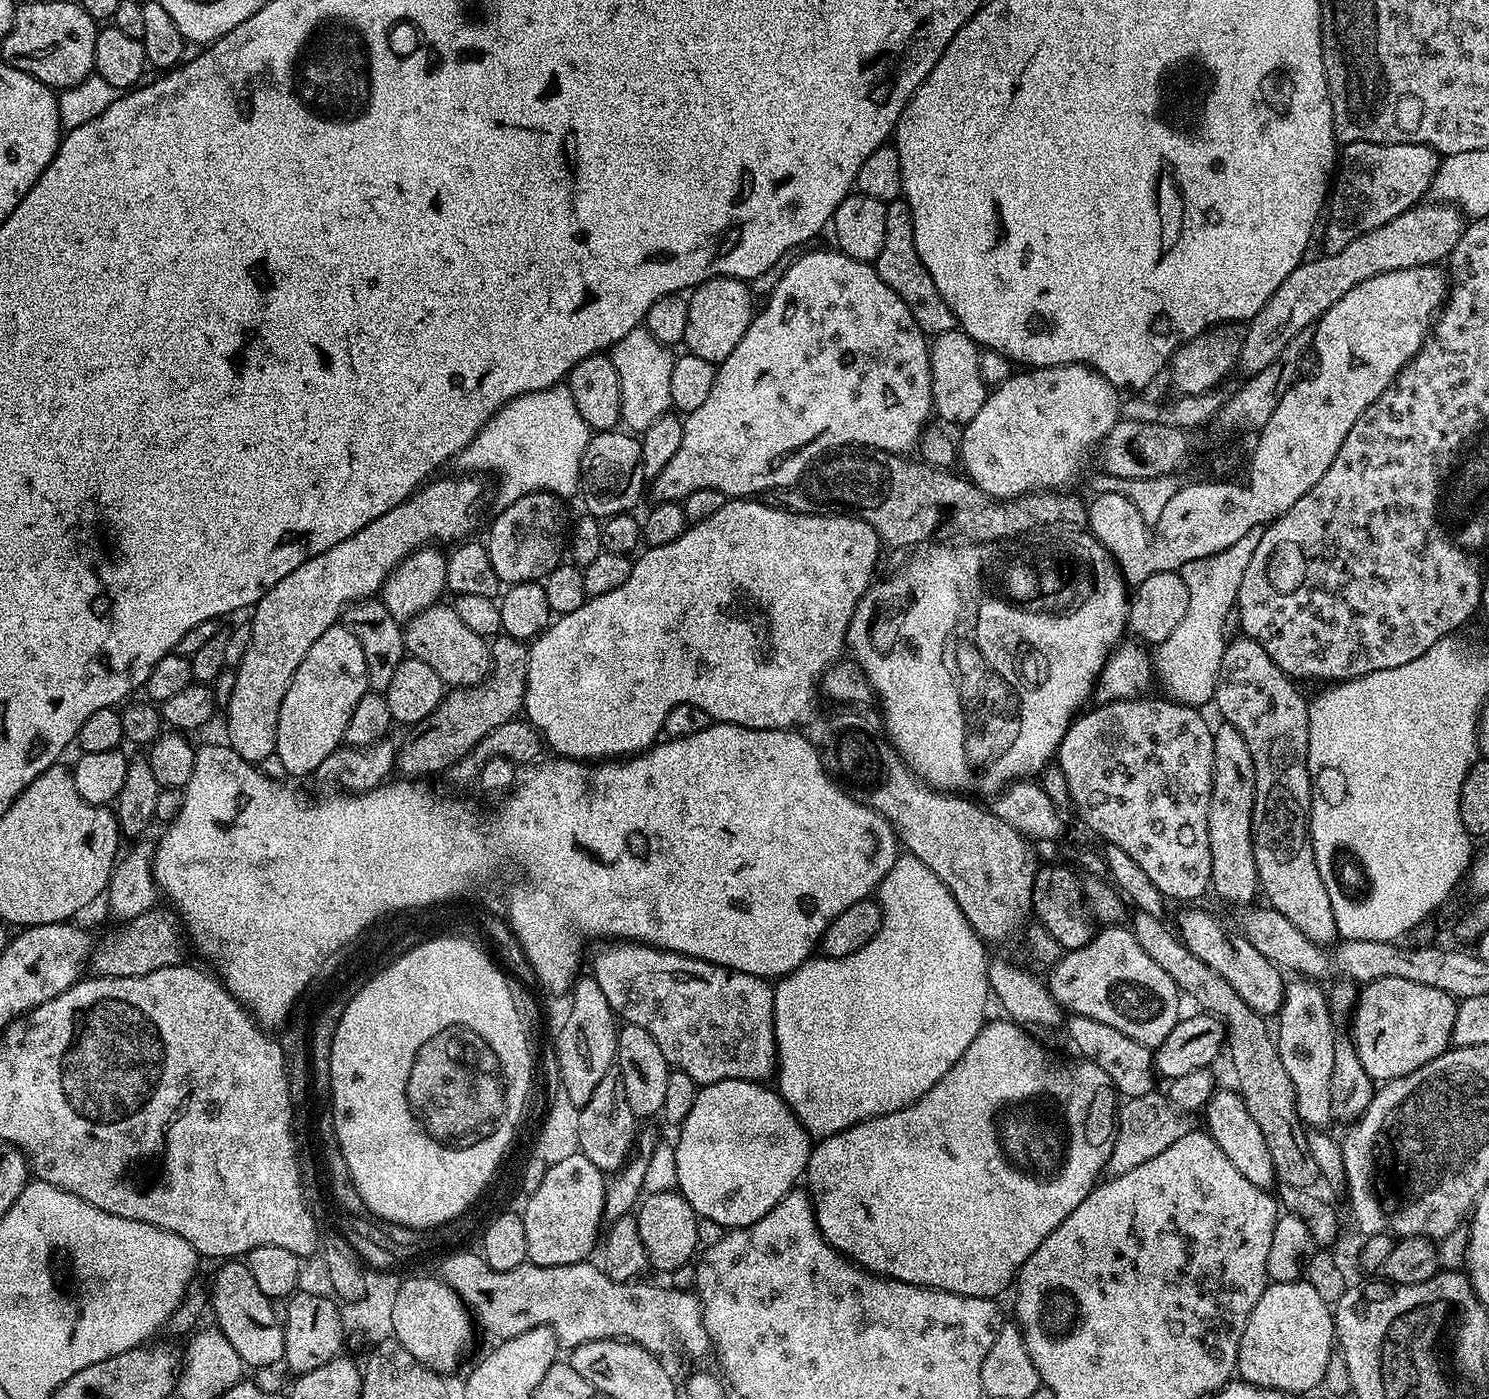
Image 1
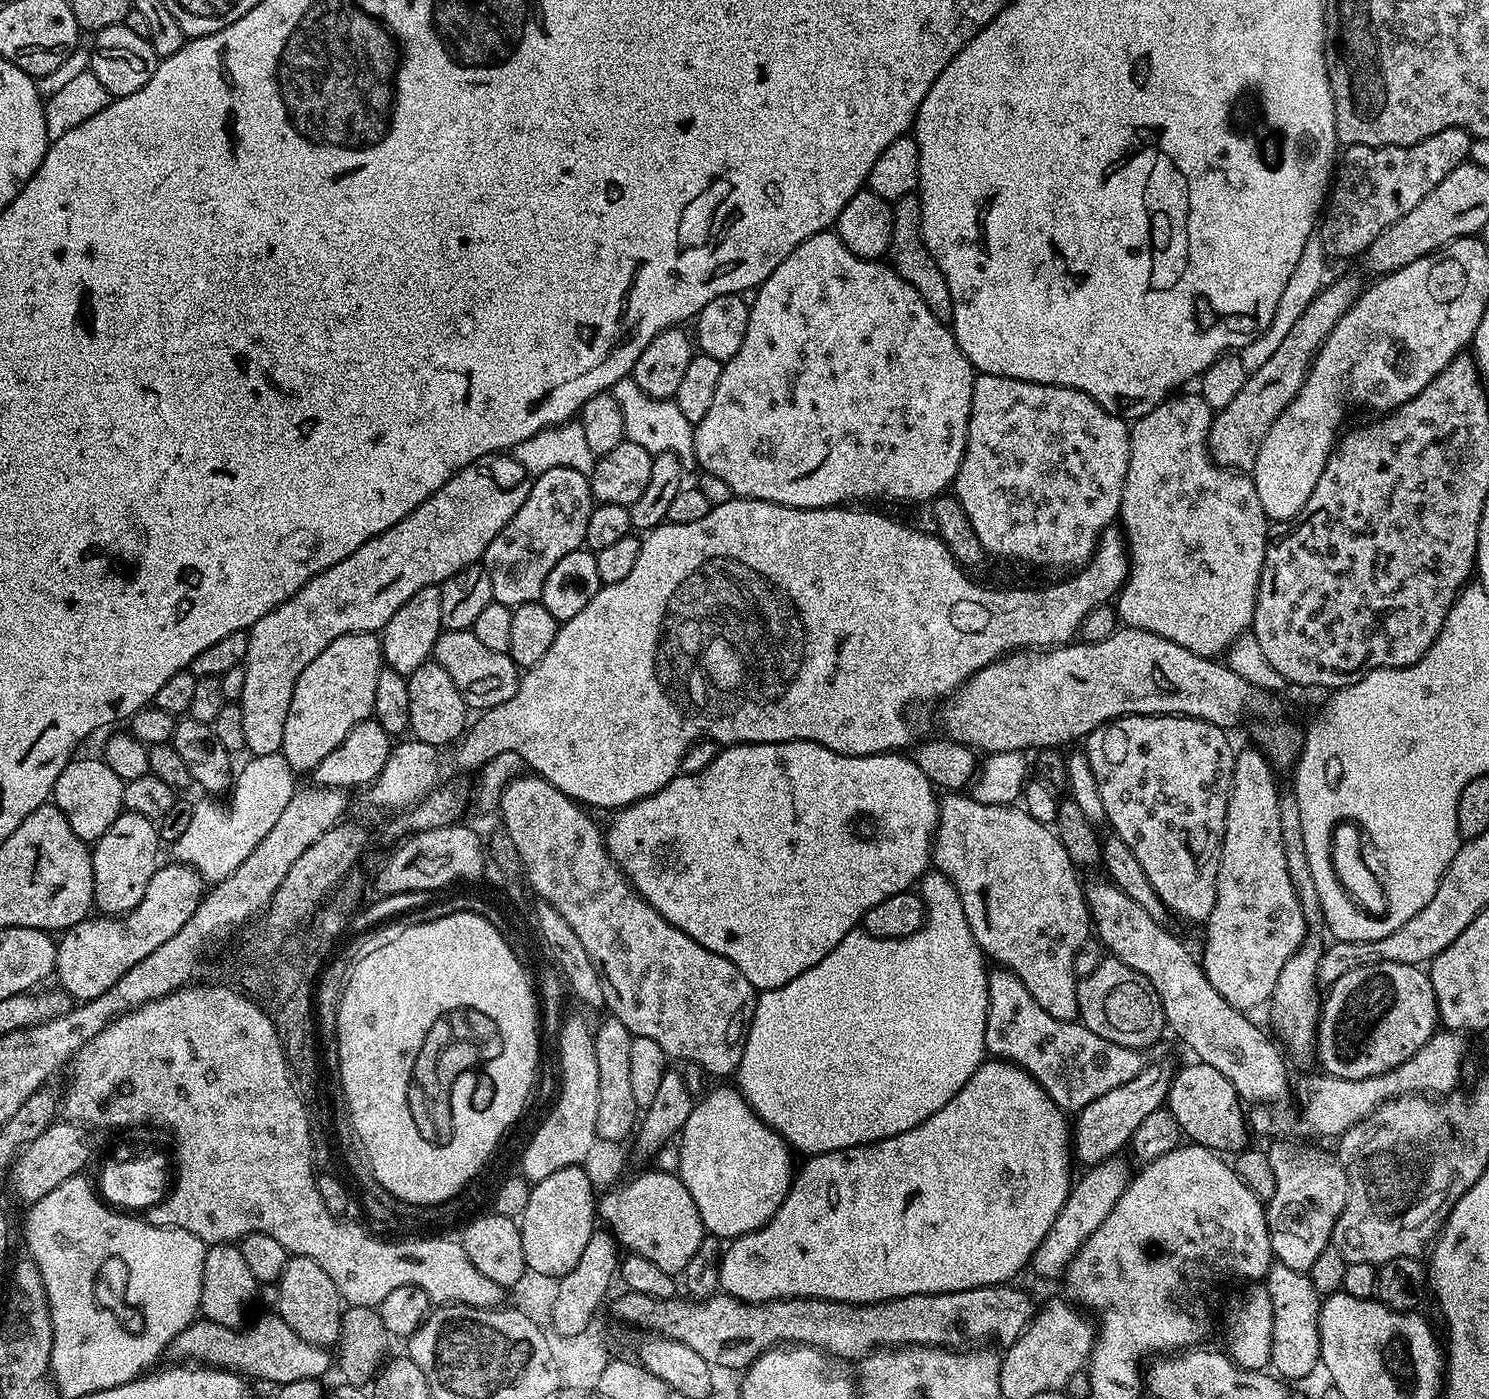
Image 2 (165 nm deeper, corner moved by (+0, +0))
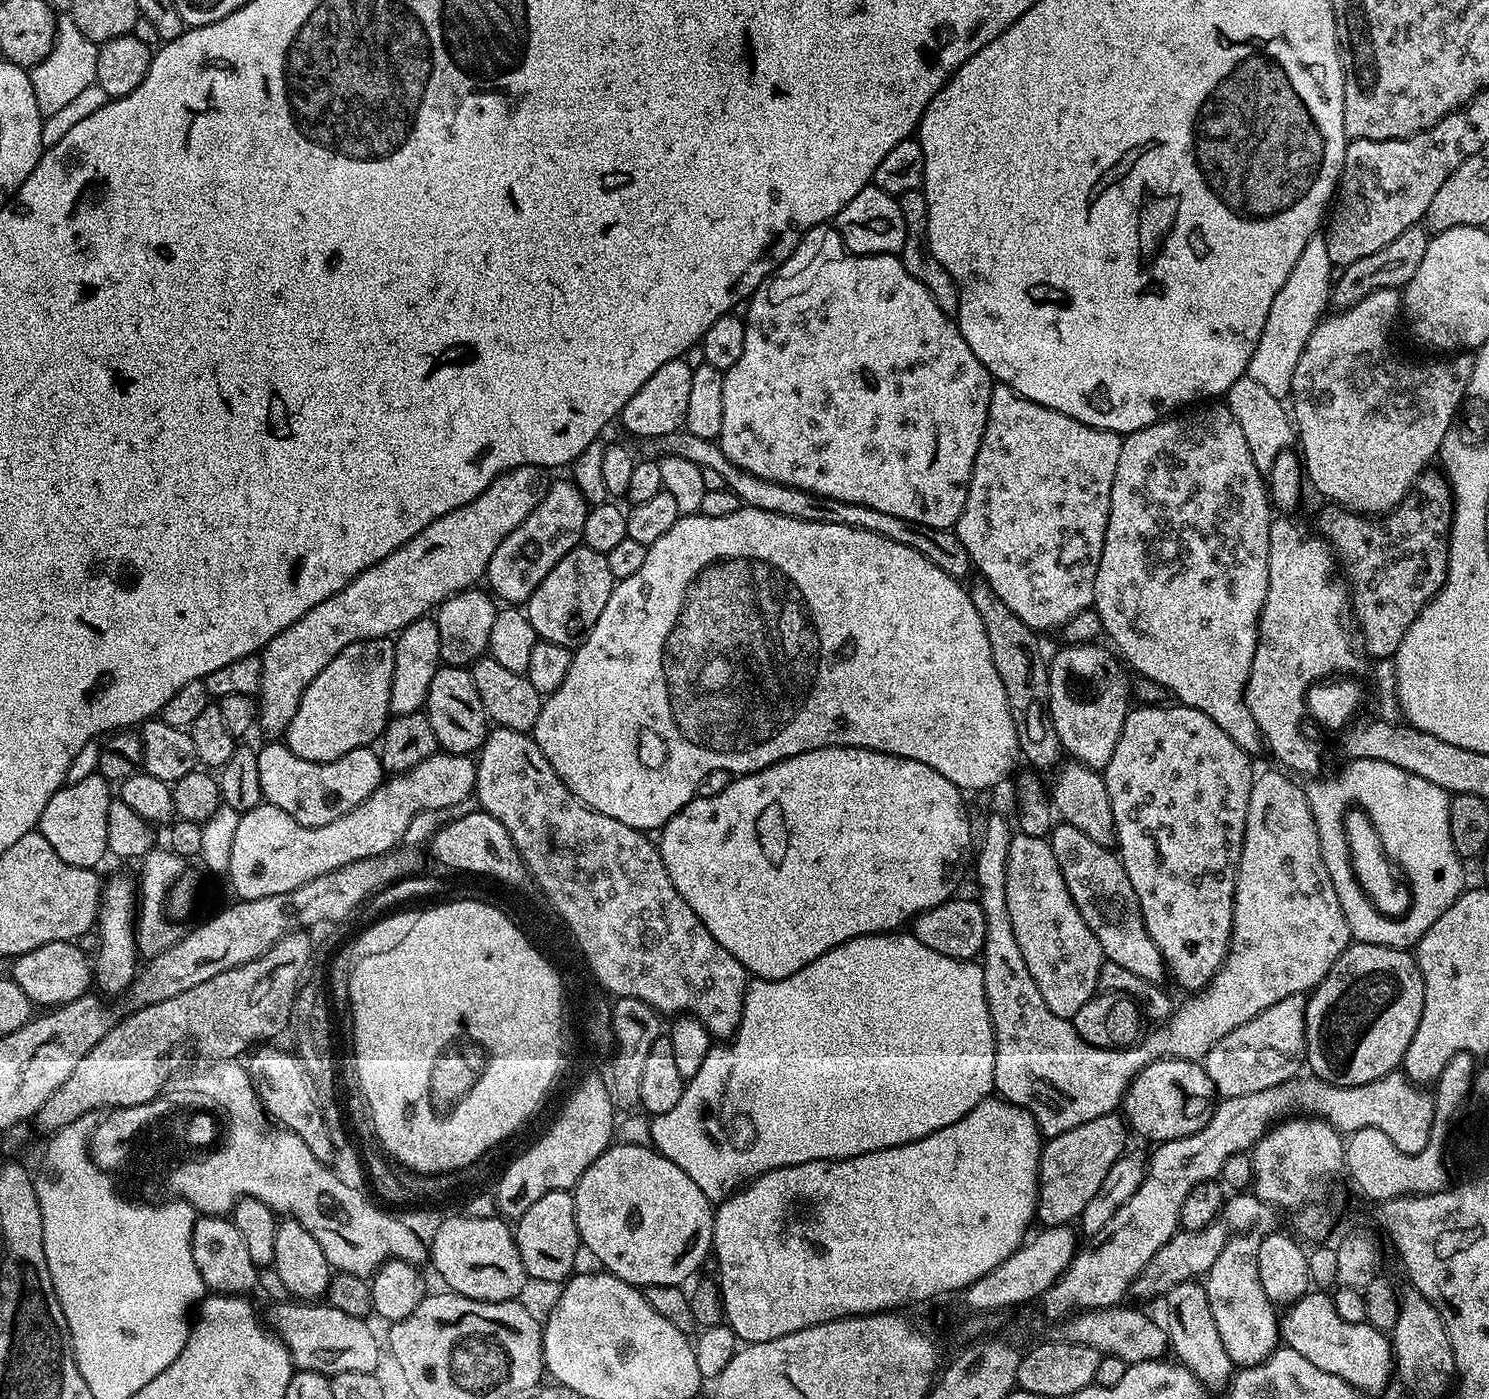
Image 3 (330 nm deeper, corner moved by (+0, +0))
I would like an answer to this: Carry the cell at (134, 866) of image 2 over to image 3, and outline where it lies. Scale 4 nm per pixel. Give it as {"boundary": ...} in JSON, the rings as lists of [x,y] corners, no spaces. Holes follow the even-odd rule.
{"boundary":[[[116,876],[108,885],[103,885],[98,896],[98,919],[94,925],[95,931],[100,931],[100,953],[94,956],[94,984],[105,997],[120,996],[131,987],[132,981],[138,975],[138,951],[136,948],[136,915],[138,892],[134,887],[134,880],[128,876]]]}

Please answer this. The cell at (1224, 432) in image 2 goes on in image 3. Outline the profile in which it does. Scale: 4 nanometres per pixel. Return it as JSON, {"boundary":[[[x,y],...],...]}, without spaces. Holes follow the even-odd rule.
{"boundary":[[[1415,224],[1406,229],[1394,242],[1382,246],[1374,254],[1366,254],[1366,258],[1358,258],[1358,262],[1347,265],[1344,272],[1335,277],[1332,285],[1331,307],[1336,310],[1350,308],[1362,302],[1370,294],[1374,294],[1383,288],[1403,289],[1405,284],[1414,278],[1414,270],[1418,270],[1418,265],[1422,262],[1422,254],[1426,254],[1426,246],[1430,239],[1430,232],[1427,227]]]}

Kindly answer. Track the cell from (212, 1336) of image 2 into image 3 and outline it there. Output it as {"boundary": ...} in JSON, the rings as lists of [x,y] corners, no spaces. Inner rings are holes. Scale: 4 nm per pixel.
{"boundary":[[[288,1302],[292,1304],[276,1304],[272,1309],[269,1310],[268,1316],[266,1312],[266,1320],[270,1325],[273,1332],[276,1333],[277,1336],[280,1337],[280,1341],[284,1343],[286,1347],[288,1347],[288,1353],[290,1354],[290,1358],[292,1359],[293,1365],[299,1371],[302,1372],[317,1372],[318,1374],[322,1374],[323,1376],[327,1376],[329,1378],[333,1376],[337,1376],[338,1374],[342,1374],[343,1372],[371,1372],[375,1373],[377,1369],[381,1367],[380,1364],[380,1348],[382,1352],[382,1344],[376,1341],[376,1336],[372,1333],[372,1328],[368,1325],[369,1321],[367,1319],[360,1319],[358,1317],[352,1317],[350,1314],[344,1313],[342,1310],[334,1309],[327,1302]]]}

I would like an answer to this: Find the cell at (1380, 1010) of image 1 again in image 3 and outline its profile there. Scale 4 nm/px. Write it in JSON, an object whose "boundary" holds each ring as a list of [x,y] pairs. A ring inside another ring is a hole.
{"boundary":[[[1353,942],[1348,945],[1348,949],[1341,954],[1338,958],[1338,962],[1334,962],[1334,966],[1330,966],[1330,970],[1326,974],[1326,978],[1322,981],[1317,988],[1312,989],[1310,995],[1307,997],[1304,1006],[1304,1017],[1306,1018],[1306,1042],[1308,1043],[1308,1050],[1306,1053],[1306,1064],[1310,1069],[1312,1067],[1311,1075],[1318,1080],[1325,1080],[1328,1084],[1335,1084],[1338,1088],[1349,1088],[1350,1086],[1362,1086],[1366,1082],[1374,1082],[1378,1078],[1382,1078],[1387,1072],[1395,1072],[1404,1063],[1404,1055],[1406,1050],[1410,1046],[1410,1038],[1414,1038],[1414,1030],[1418,1030],[1418,1022],[1422,1018],[1422,1006],[1424,1005],[1424,979],[1420,973],[1420,968],[1416,964],[1416,957],[1411,951],[1402,948],[1391,948],[1390,946],[1382,946],[1381,944],[1362,944],[1359,942]]]}

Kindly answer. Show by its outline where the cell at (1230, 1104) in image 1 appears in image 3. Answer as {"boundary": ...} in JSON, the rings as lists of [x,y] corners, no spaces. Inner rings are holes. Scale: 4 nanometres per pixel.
{"boundary":[[[1155,1060],[1132,1080],[1126,1090],[1122,1115],[1131,1131],[1151,1142],[1177,1140],[1194,1134],[1210,1122],[1218,1103],[1215,1086],[1203,1063],[1194,1060]]]}

